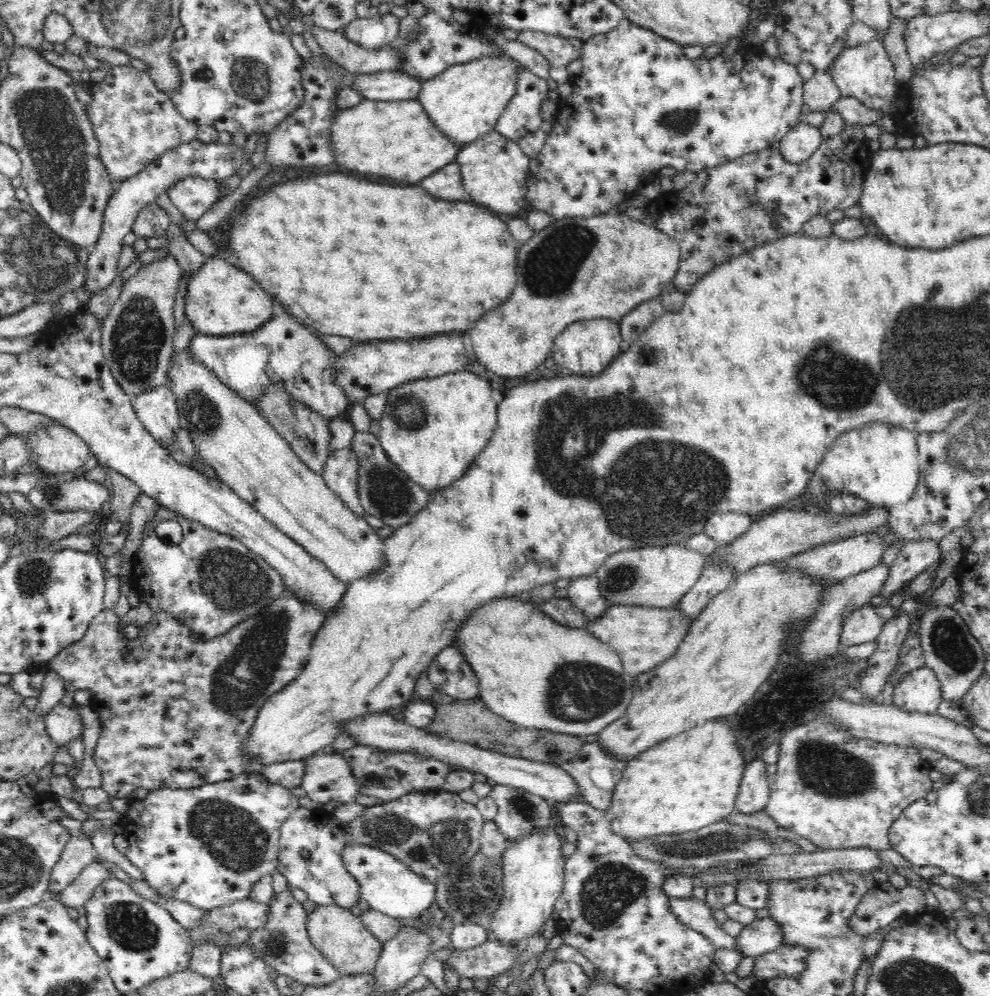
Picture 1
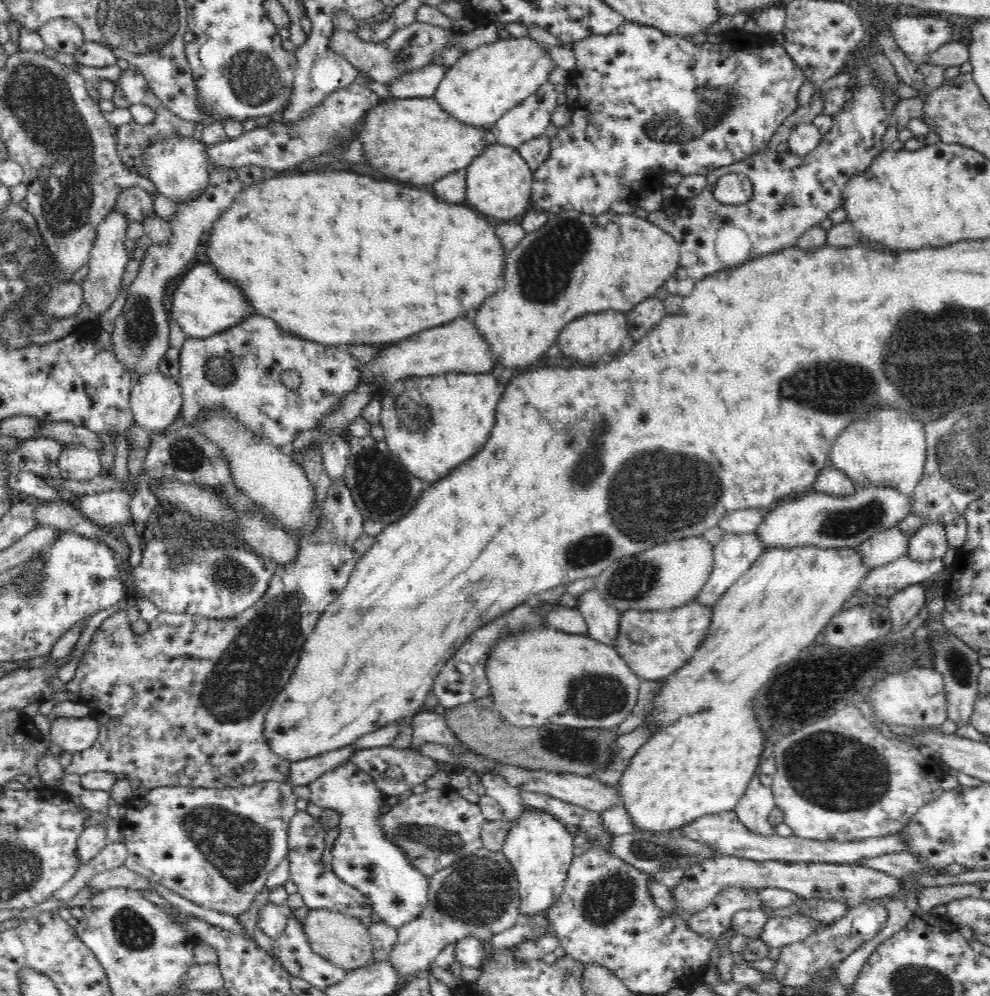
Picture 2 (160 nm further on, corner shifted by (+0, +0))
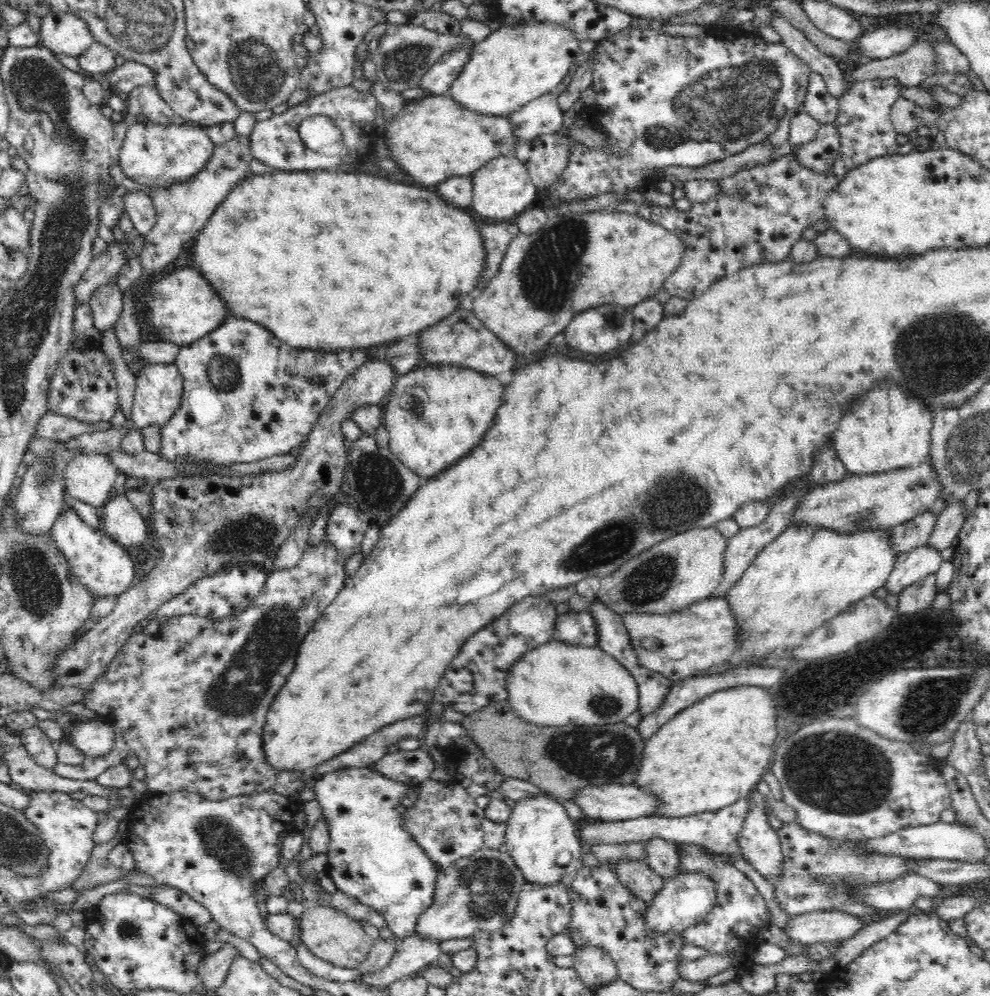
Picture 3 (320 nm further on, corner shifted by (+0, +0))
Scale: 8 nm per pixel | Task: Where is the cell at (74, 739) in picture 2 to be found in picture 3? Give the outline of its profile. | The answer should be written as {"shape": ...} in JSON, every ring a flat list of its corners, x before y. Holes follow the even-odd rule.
{"shape":[[101,719,91,720,70,729,69,739,87,757,100,758,115,745,115,730]]}

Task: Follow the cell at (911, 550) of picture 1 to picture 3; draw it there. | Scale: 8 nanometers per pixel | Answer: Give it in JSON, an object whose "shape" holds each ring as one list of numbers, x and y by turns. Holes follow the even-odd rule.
{"shape":[[965,499,952,501,938,515,939,519,928,545,940,551,953,546,954,539,958,536,970,512,972,510,967,507]]}

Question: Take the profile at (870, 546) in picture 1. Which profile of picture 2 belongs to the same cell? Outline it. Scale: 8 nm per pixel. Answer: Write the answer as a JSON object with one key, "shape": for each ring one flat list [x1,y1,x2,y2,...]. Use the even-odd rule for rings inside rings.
{"shape":[[897,525,878,531,872,538,858,545,857,550,861,552,865,563,875,569,906,555,912,535]]}

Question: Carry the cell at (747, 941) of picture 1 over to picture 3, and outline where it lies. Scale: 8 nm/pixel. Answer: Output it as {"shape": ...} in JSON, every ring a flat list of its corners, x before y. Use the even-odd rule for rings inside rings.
{"shape":[[845,911,813,912,791,917,785,933,800,944,842,944,865,929,871,920]]}

